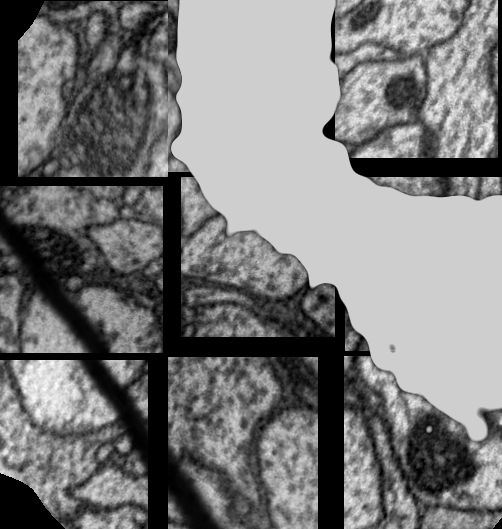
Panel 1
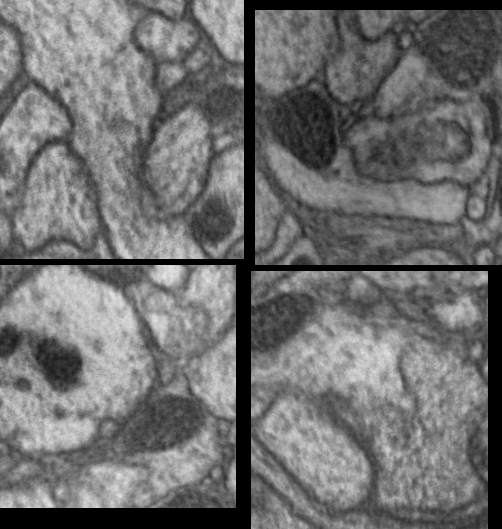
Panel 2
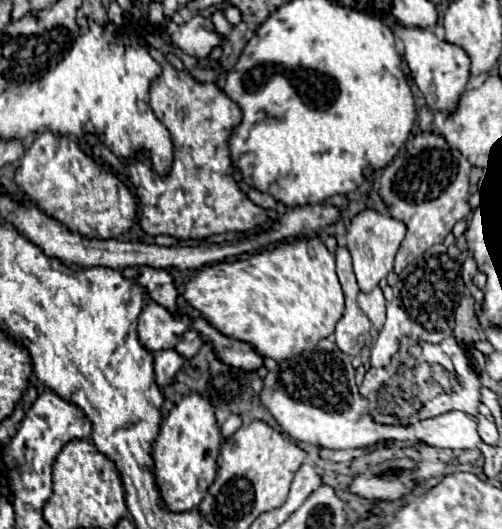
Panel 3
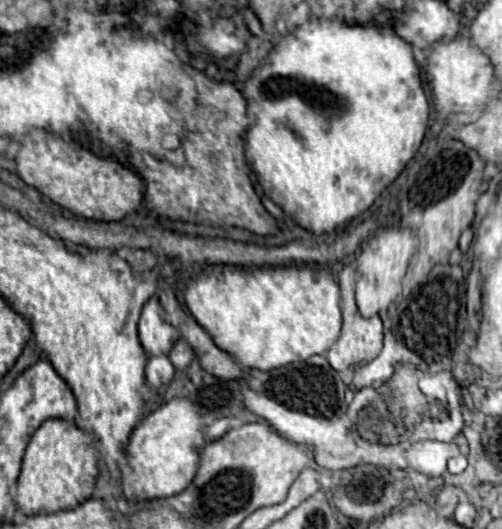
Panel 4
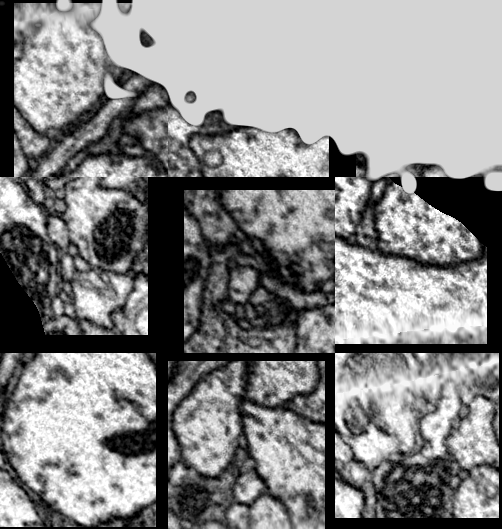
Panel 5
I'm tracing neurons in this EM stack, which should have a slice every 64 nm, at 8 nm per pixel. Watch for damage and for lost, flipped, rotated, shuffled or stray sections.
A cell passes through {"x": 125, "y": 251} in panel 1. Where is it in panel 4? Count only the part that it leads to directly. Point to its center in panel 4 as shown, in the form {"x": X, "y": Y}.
{"x": 380, "y": 273}

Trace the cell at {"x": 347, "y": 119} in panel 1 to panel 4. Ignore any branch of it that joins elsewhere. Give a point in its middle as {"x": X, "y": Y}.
{"x": 250, "y": 468}

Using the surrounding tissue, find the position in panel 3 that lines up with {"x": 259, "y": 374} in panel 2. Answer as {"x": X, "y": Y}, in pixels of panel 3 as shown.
{"x": 25, "y": 109}

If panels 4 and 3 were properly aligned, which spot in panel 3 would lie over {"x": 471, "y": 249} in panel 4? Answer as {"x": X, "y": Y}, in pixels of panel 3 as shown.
{"x": 467, "y": 235}

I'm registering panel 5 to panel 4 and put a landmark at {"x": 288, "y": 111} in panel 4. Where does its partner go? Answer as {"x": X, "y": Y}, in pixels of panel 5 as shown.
{"x": 140, "y": 413}

